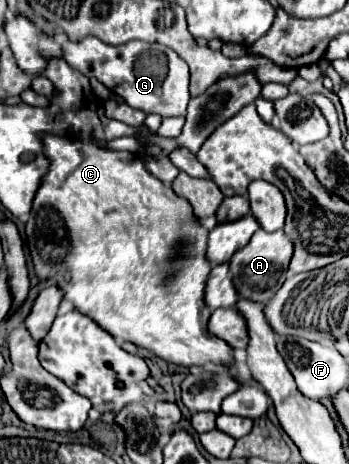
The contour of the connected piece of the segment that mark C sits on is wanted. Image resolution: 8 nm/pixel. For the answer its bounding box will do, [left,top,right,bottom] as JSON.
[26,135,234,367]

